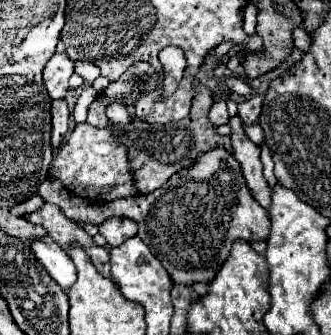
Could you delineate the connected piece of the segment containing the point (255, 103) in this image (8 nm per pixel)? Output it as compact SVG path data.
M253 95L251 99L247 99L245 103L239 105L239 117L245 125L255 125L259 121L259 113L261 113L261 105L263 105L263 97L261 95Z

